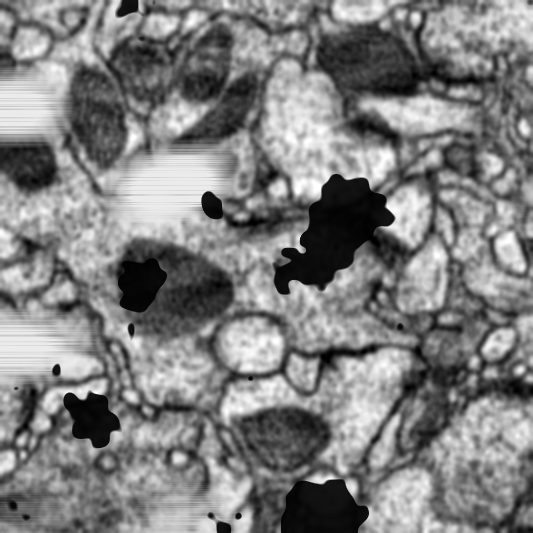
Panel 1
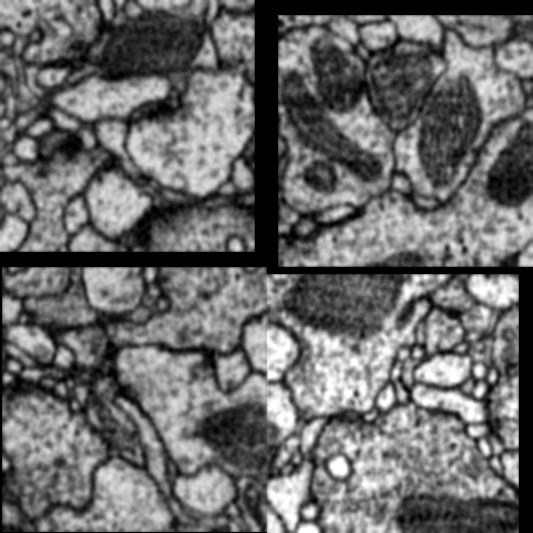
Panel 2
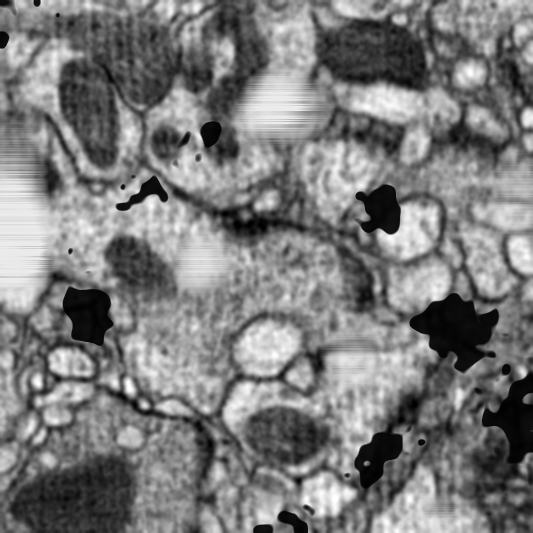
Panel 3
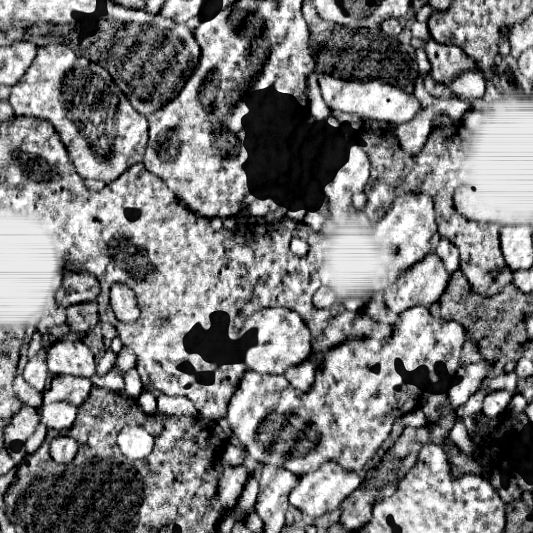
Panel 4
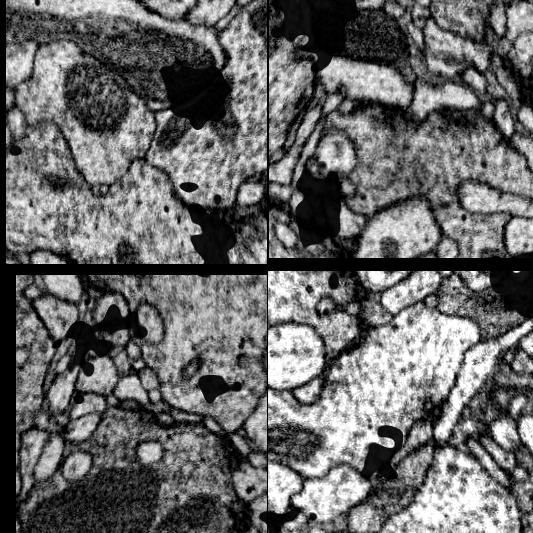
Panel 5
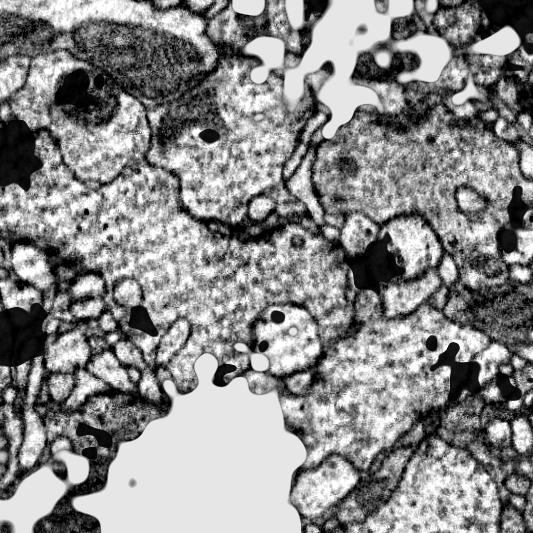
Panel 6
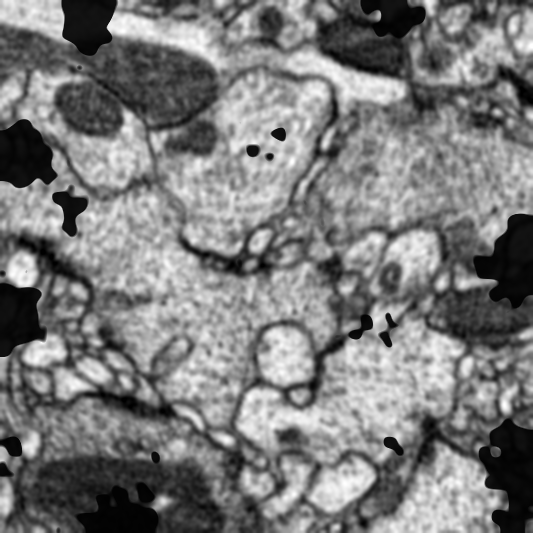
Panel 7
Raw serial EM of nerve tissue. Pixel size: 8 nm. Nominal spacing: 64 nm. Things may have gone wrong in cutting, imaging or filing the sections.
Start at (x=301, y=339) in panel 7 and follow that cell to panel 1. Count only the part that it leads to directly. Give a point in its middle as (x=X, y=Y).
(x=248, y=345)

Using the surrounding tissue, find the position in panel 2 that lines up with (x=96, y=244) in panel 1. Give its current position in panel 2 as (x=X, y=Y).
(x=447, y=259)

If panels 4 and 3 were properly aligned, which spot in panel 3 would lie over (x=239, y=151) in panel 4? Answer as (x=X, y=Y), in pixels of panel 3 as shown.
(x=235, y=147)

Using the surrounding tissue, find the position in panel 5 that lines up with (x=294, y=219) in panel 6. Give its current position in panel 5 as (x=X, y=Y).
(x=277, y=204)

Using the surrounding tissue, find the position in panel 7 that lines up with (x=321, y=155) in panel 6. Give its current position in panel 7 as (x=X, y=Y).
(x=339, y=165)

